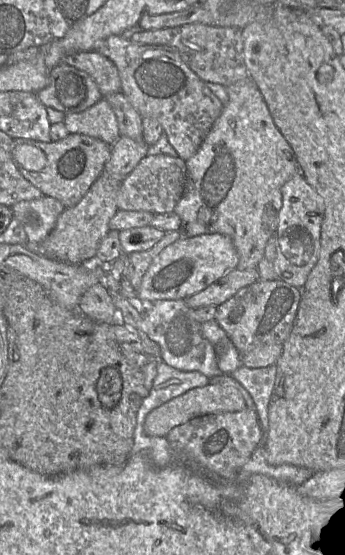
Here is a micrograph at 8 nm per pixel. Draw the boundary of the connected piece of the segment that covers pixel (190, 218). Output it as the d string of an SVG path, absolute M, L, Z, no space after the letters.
M248 76L235 84L226 86L228 94L228 102L223 105L223 109L219 117L215 120L210 131L206 135L202 144L197 152L189 158L186 162L187 166L187 182L184 193L178 203L175 205L173 211L182 220L182 232L184 236L193 237L202 234L220 233L228 236L234 247L237 250L239 256L239 262L237 269L246 270L251 268L257 268L257 265L261 261L264 255L265 246L267 241L273 237L277 231L279 211L282 207L282 187L283 185L295 174L300 173L300 167L296 160L295 154L287 140L281 134L276 127L273 118L269 112L268 106L258 88L256 83Z

